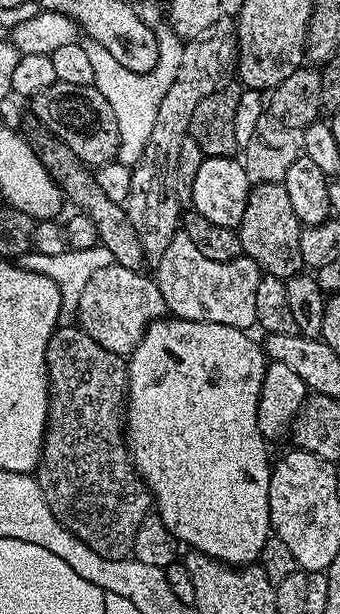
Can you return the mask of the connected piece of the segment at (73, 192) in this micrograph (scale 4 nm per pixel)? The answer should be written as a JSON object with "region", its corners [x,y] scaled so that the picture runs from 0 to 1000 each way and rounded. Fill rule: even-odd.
{"region":[[[76,191],[74,199],[82,223],[103,233],[106,243],[118,246],[121,265],[144,275],[150,288],[168,295],[179,306],[179,314],[194,324],[218,329],[218,337],[259,339],[262,357],[279,365],[285,373],[285,393],[303,404],[315,404],[332,415],[338,427],[362,436],[415,440],[429,432],[421,397],[409,397],[409,384],[397,384],[397,371],[385,371],[385,358],[374,358],[374,345],[359,331],[338,326],[315,326],[303,309],[276,290],[276,282],[265,272],[253,270],[185,235],[138,207],[121,204],[106,192]],[[109,230],[109,231],[106,231]],[[250,336],[274,336],[268,339]]]}

